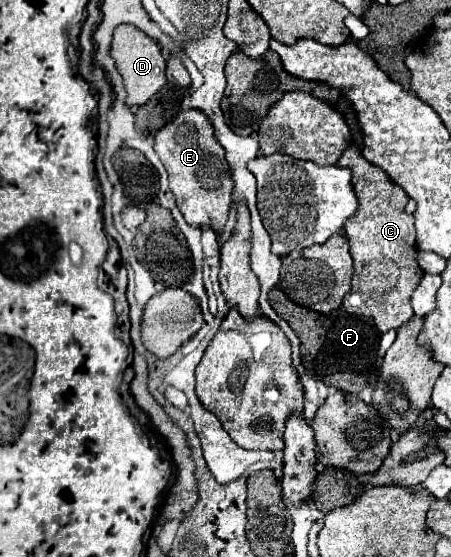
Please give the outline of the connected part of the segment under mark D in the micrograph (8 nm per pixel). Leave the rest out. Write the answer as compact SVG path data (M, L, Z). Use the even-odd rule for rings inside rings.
M121 25L121 27L115 29L111 55L113 55L113 59L117 63L117 69L123 77L123 81L125 81L125 89L129 93L129 97L127 97L129 107L145 105L157 91L161 91L167 85L165 59L161 55L159 45L151 37L147 37L143 31L139 31L137 27Z

